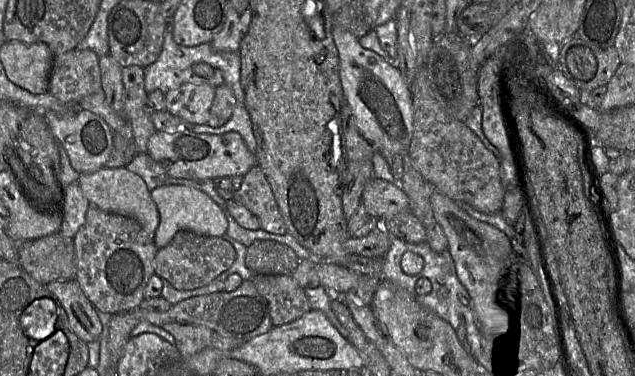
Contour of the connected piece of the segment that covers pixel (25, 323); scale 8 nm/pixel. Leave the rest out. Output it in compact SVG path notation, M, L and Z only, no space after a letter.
M51 298L31 302L22 312L19 325L25 335L41 342L56 331L57 309Z

